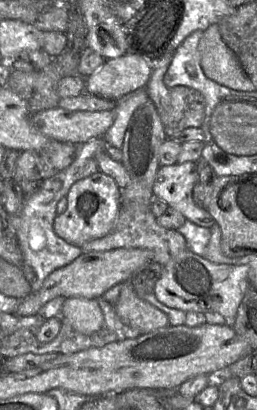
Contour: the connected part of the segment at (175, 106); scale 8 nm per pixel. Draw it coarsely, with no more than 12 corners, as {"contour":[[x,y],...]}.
{"contour":[[188,87],[170,89],[161,115],[168,139],[202,126],[203,95]]}

